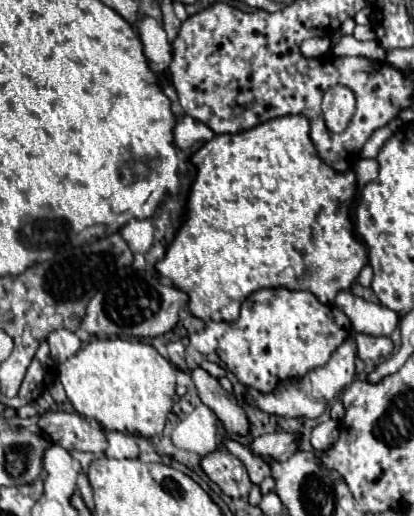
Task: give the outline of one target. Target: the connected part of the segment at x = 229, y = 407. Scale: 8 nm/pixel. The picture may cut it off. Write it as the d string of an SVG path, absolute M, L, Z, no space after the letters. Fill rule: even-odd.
M195 368L195 370L191 370L191 380L197 388L201 402L215 412L215 416L223 422L227 432L237 432L237 434L249 432L249 422L247 422L245 410L239 406L239 402L235 400L233 394L229 394L221 388L217 378L213 378L203 368Z

